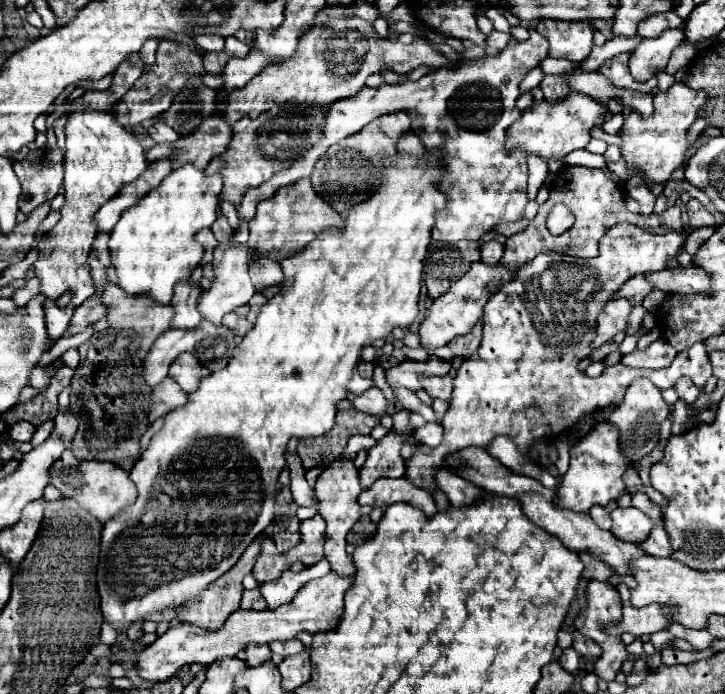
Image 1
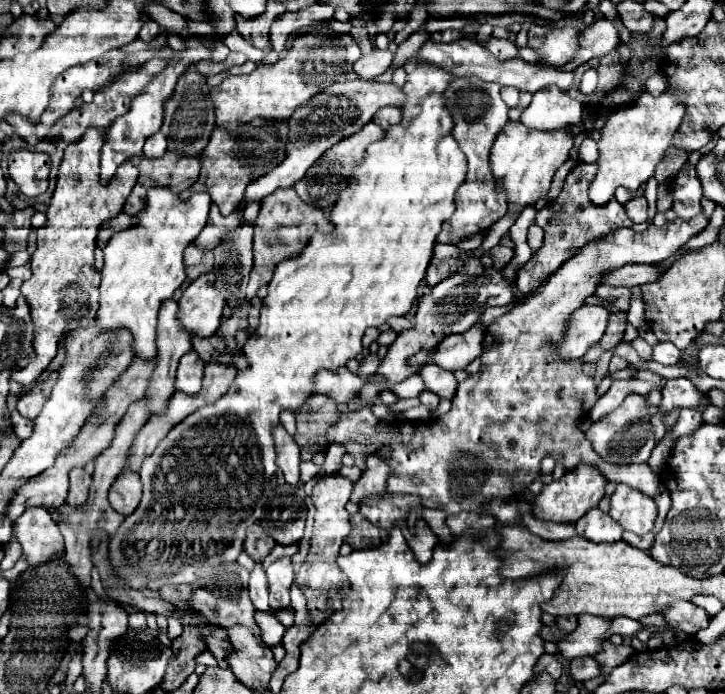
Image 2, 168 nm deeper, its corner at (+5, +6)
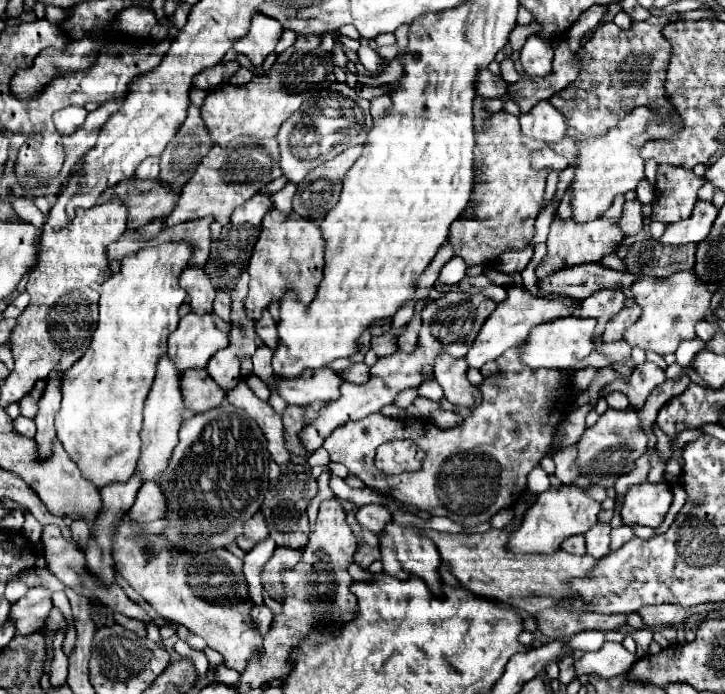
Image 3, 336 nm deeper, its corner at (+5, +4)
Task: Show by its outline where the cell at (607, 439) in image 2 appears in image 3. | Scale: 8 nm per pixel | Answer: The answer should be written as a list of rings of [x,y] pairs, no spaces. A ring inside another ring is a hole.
[[[629,407],[625,411],[607,409],[593,427],[585,429],[583,437],[575,443],[575,447],[577,447],[575,461],[581,467],[581,475],[589,477],[591,485],[601,485],[601,487],[609,489],[615,485],[617,477],[635,469],[635,461],[647,449],[647,437],[639,425],[639,415],[633,407]]]

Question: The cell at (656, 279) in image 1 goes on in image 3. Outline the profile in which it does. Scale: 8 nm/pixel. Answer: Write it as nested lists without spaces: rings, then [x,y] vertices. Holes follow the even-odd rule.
[[[585,263],[579,267],[565,267],[547,279],[537,281],[539,289],[549,293],[563,293],[573,299],[587,299],[599,289],[623,289],[633,285],[635,275],[625,271],[613,271],[599,263]]]

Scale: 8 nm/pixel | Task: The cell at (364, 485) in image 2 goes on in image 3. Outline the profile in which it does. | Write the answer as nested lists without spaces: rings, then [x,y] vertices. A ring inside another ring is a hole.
[[[365,505],[357,511],[357,521],[361,527],[379,535],[379,531],[383,531],[385,523],[391,521],[391,513],[381,505]]]

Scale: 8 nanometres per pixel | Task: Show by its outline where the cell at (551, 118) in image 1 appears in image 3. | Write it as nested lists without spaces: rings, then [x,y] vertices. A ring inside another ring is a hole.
[[[505,111],[493,113],[491,119],[483,123],[483,131],[477,133],[473,203],[465,217],[451,224],[447,239],[455,247],[455,257],[465,259],[467,265],[493,265],[501,253],[523,249],[533,239],[547,171],[533,171],[529,155],[529,147],[521,143],[521,127],[515,115]]]

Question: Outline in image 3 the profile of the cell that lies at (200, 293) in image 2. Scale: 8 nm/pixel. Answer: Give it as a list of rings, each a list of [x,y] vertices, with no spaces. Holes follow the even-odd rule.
[[[189,313],[179,321],[177,331],[169,335],[167,357],[179,369],[179,377],[189,369],[205,369],[211,355],[227,347],[227,333],[219,331],[209,315]]]

